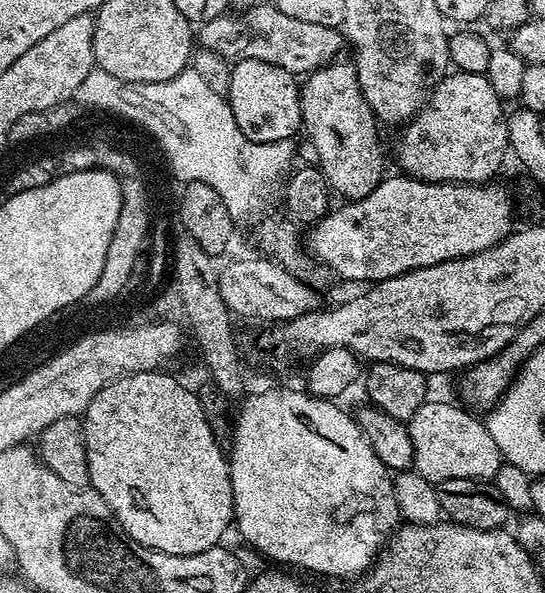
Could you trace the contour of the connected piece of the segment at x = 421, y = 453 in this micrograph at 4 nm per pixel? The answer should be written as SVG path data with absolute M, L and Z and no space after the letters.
M429 399L406 421L407 432L413 441L413 470L434 485L457 477L491 481L499 468L501 456L497 441L489 437L486 422L469 413L468 408L461 407Z

